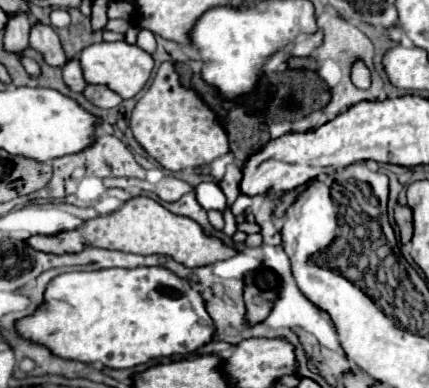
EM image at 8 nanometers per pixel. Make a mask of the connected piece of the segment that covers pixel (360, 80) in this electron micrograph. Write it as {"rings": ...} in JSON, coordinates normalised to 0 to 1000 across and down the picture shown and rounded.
{"rings":[[[834,149],[821,160],[821,175],[816,175],[816,206],[825,222],[844,227],[844,232],[858,232],[862,227],[862,180],[853,175],[848,155]]]}

